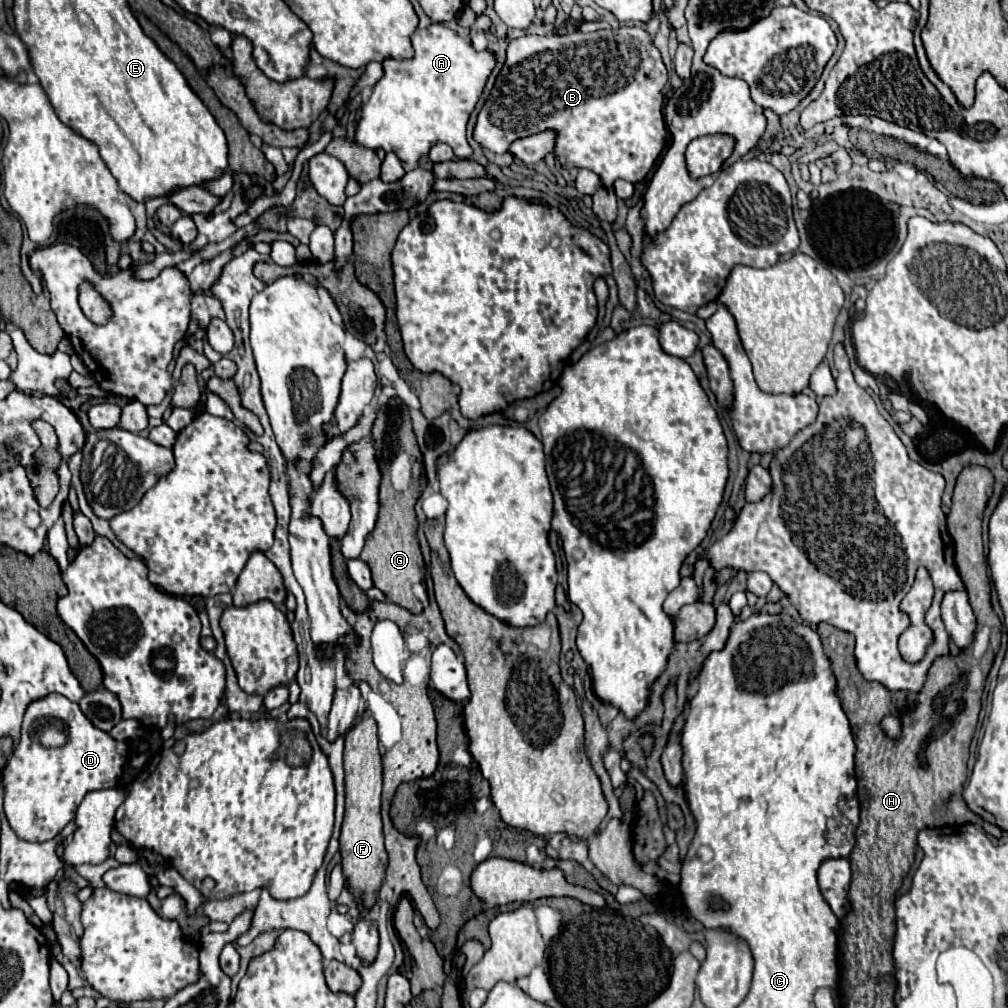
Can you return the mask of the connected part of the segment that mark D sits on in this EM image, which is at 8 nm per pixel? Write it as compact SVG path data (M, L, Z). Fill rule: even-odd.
M50 693L32 701L24 713L22 735L14 747L6 767L2 769L4 785L4 813L10 827L24 841L50 841L76 817L76 809L86 793L96 789L116 787L126 763L128 743L116 741L110 733L94 727L80 711L78 703ZM40 717L58 717L68 725L68 743L64 747L46 749L40 741L30 737L30 725Z

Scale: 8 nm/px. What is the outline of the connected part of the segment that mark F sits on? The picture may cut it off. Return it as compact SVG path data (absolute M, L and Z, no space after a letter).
M368 709L358 715L358 725L346 733L344 749L345 771L345 814L340 851L342 851L342 869L350 881L350 891L364 907L374 905L374 895L384 881L386 869L386 851L382 837L382 819L380 819L380 793L382 793L382 761L378 751L378 731L376 721Z

